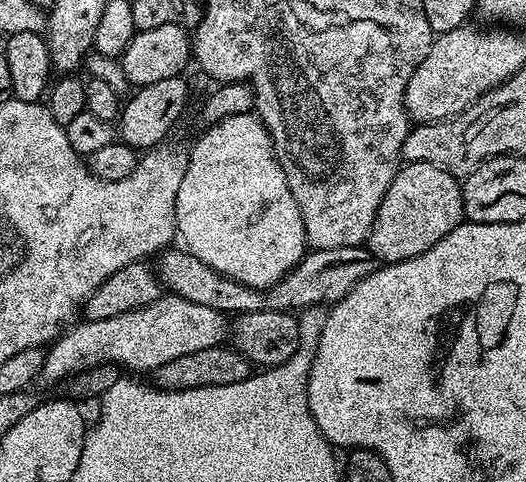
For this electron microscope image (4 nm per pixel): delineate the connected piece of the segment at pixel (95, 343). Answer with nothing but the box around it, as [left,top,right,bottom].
[39,293,230,383]

